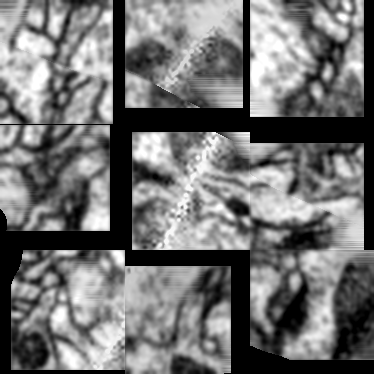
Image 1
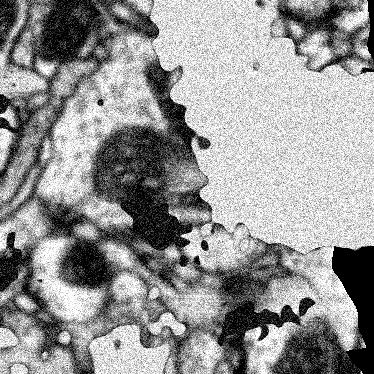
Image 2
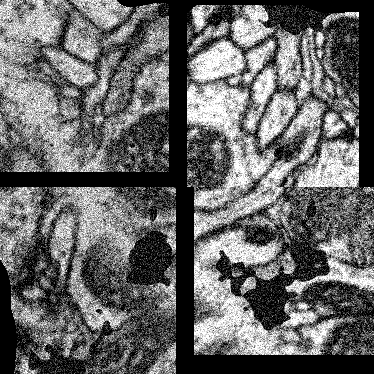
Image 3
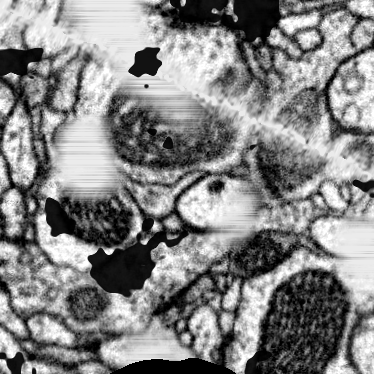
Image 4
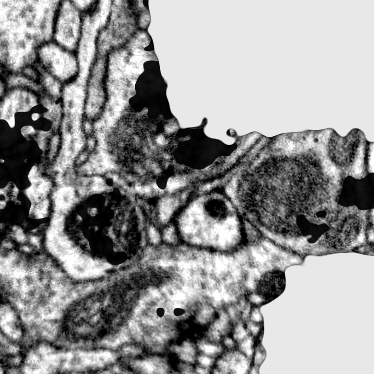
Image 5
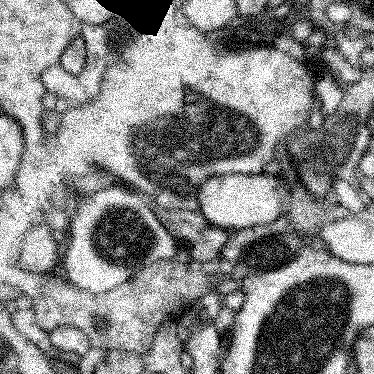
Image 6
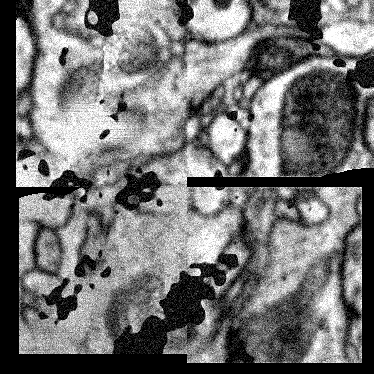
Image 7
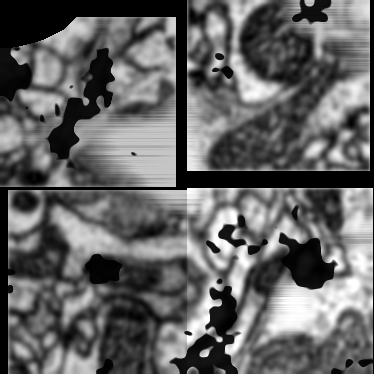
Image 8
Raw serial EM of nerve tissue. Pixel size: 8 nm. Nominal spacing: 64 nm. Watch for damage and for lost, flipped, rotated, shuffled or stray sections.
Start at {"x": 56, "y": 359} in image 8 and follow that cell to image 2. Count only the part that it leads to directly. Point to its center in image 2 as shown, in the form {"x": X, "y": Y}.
{"x": 202, "y": 351}

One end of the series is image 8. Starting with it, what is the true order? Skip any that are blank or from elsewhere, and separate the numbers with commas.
8, 3, 5, 7, 4, 6, 1, 2

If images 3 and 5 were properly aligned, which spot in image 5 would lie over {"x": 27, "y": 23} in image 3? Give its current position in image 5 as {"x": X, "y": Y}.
{"x": 19, "y": 18}

